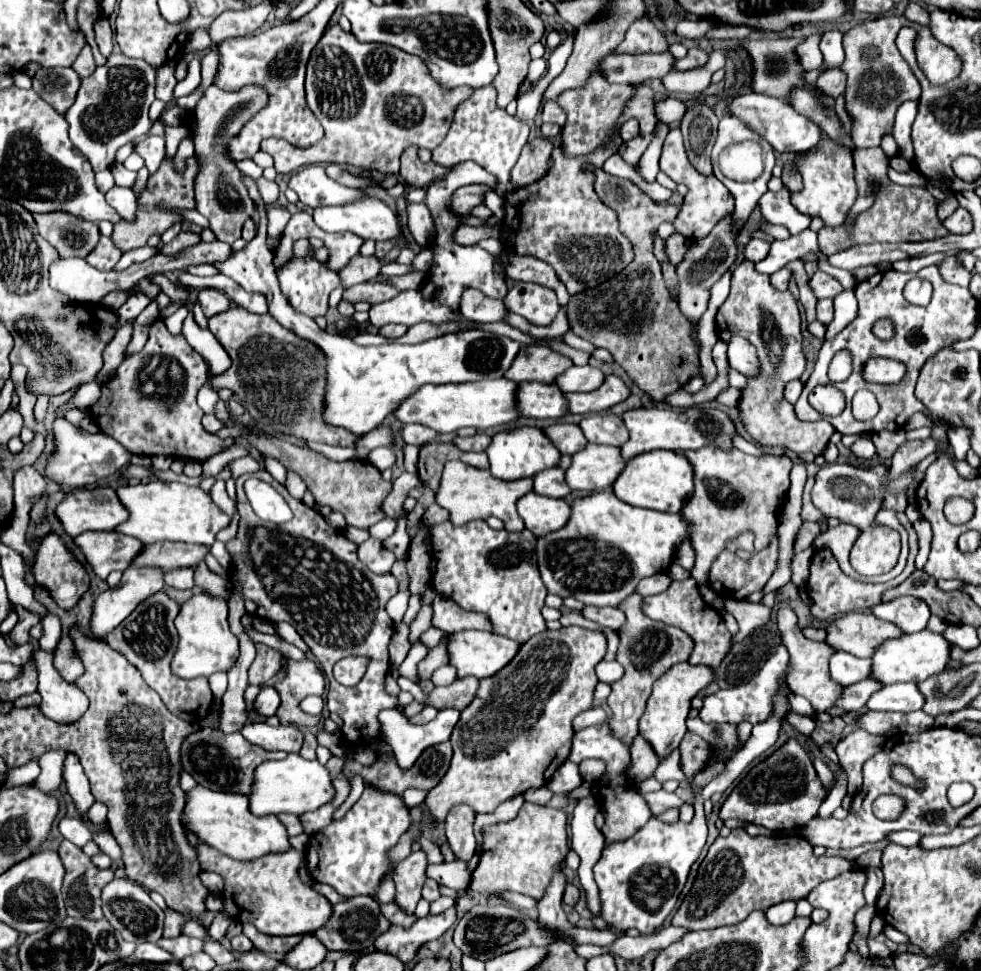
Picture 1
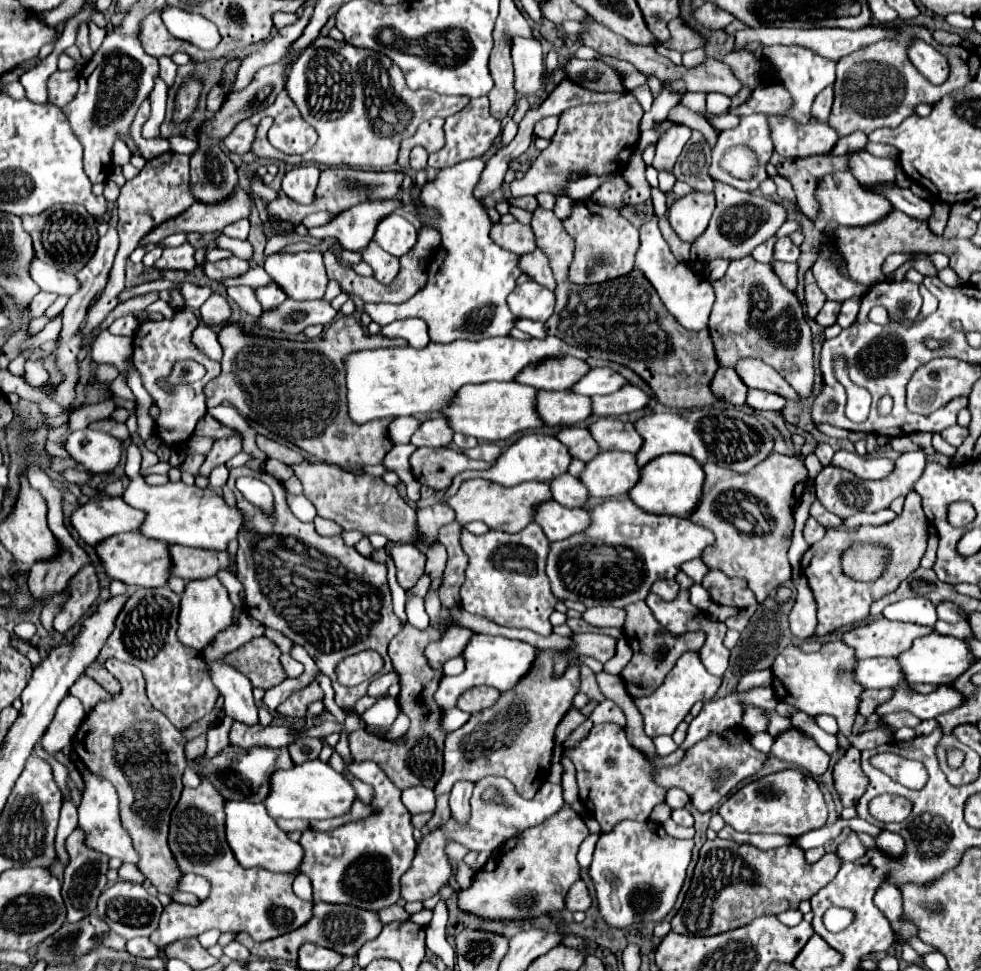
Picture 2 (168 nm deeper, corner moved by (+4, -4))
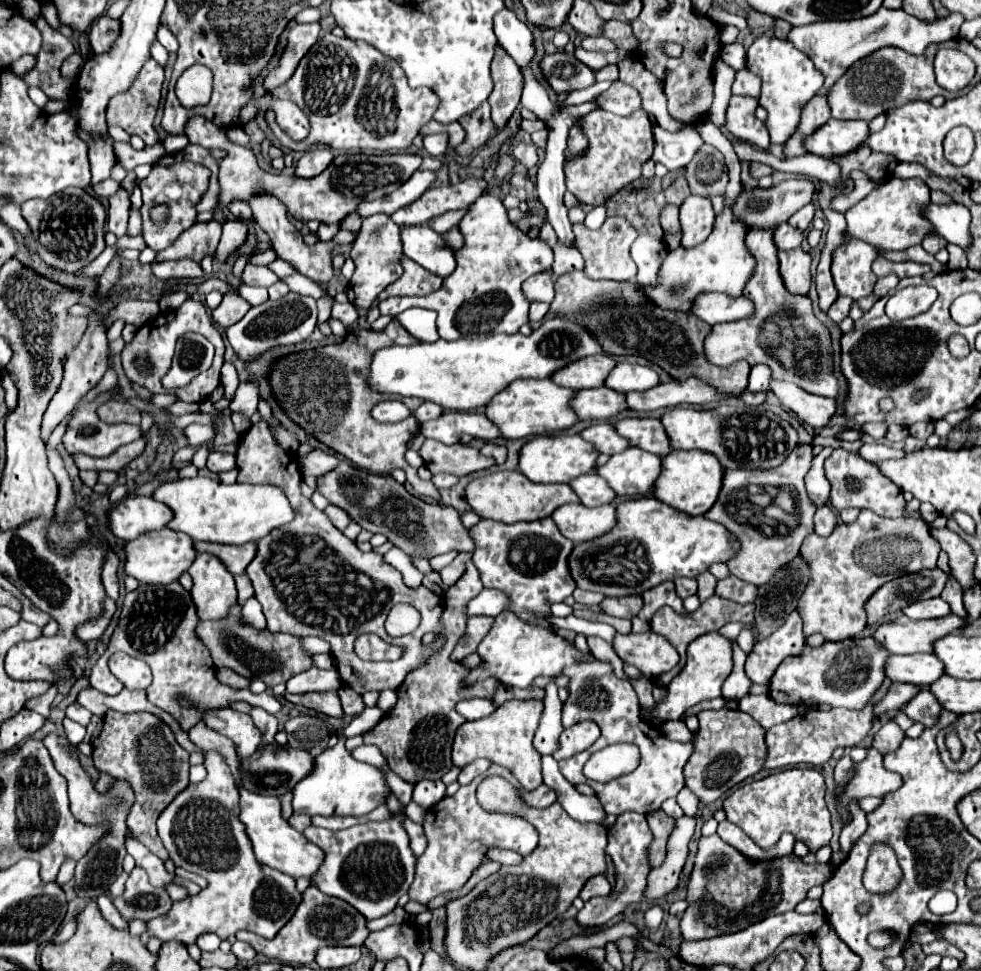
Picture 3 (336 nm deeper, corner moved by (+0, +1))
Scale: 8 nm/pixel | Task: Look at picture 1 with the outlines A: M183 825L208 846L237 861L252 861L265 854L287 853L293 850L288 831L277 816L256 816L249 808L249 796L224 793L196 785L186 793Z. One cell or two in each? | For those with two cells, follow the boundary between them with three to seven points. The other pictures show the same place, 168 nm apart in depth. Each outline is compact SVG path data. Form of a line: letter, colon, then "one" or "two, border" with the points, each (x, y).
A: one

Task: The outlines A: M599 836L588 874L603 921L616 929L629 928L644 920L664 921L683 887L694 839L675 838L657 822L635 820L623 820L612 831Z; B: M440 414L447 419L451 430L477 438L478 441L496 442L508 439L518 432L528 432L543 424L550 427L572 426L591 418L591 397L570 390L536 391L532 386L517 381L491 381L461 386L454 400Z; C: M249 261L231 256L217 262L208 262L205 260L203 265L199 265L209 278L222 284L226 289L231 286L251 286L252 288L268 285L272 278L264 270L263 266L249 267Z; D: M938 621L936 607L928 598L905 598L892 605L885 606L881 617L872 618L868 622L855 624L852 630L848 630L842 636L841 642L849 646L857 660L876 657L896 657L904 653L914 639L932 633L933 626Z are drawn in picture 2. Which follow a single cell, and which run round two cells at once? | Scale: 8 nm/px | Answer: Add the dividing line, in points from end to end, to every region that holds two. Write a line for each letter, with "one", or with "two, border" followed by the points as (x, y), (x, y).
A: one
B: two, border (537, 391), (534, 407), (535, 412), (543, 423)
C: two, border (249, 267), (238, 276), (227, 276), (218, 282)
D: two, border (881, 617), (907, 622), (932, 627)

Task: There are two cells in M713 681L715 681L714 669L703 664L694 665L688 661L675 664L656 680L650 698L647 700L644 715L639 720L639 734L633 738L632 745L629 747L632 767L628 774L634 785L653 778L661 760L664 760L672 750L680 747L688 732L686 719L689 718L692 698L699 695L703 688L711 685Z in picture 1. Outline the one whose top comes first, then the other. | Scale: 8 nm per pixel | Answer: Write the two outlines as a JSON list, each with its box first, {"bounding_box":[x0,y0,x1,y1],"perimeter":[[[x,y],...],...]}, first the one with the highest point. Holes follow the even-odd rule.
[{"bounding_box":[639,661,715,760],"perimeter":[[[688,661],[675,664],[656,680],[647,700],[644,715],[639,720],[639,734],[643,734],[645,741],[651,743],[660,760],[664,760],[672,750],[680,747],[688,732],[686,719],[689,718],[692,698],[699,695],[703,688],[711,685],[713,681],[715,681],[714,669],[703,664],[694,665]]]},{"bounding_box":[628,734,661,785],"perimeter":[[[637,734],[633,738],[629,752],[632,767],[630,767],[628,774],[634,785],[638,785],[648,778],[653,778],[656,768],[661,764],[661,760],[659,755],[656,755],[651,743],[645,741],[643,734]]]}]

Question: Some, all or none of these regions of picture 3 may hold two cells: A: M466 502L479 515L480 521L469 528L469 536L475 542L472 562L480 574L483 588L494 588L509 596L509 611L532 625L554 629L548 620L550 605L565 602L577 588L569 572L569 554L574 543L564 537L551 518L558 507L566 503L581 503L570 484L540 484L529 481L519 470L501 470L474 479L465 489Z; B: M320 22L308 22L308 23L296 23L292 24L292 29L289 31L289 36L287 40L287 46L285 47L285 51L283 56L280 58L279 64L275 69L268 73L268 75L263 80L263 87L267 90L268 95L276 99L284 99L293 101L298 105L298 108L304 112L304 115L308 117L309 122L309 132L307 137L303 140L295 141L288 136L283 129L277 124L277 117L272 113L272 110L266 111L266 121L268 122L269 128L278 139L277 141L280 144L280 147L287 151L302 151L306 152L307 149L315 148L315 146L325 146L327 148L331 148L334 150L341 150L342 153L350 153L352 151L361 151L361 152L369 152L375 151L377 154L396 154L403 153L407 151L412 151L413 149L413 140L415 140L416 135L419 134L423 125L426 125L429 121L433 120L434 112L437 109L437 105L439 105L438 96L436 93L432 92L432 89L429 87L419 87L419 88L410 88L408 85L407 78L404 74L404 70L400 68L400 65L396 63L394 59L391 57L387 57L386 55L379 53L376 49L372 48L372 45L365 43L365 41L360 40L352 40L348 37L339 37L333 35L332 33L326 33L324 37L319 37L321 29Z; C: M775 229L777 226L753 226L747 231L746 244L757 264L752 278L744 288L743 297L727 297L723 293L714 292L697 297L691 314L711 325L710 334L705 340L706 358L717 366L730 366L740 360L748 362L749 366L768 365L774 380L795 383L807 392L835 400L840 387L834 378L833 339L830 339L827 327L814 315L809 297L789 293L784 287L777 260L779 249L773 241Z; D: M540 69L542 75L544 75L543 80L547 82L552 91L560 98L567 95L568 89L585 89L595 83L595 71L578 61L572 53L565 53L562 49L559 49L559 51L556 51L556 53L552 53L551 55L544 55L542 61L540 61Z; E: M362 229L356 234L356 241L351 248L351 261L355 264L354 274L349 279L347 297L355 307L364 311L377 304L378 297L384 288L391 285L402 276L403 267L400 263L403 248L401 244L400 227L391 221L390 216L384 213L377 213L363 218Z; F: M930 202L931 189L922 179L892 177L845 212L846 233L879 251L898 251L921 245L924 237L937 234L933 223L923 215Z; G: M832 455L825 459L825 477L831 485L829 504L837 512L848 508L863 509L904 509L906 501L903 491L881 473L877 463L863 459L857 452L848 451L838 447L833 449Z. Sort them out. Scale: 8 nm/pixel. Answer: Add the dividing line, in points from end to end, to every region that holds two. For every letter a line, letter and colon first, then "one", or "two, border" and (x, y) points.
A: two, border (550, 517), (511, 523), (496, 521), (492, 518), (481, 518)
B: two, border (319, 37), (299, 60), (292, 74), (282, 83), (267, 90)
C: two, border (743, 296), (749, 298), (754, 305), (754, 310), (749, 316), (711, 326)
D: one
E: one
F: one
G: one

